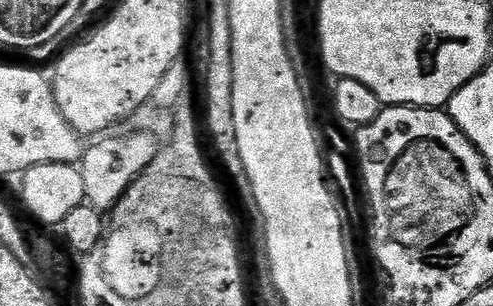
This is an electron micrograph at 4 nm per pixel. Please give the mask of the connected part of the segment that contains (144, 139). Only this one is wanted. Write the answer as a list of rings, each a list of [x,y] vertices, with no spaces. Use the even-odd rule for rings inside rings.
[[[136,131],[133,135],[116,135],[113,139],[103,139],[96,141],[101,141],[101,143],[96,143],[93,147],[89,146],[85,150],[78,166],[82,173],[85,200],[91,203],[93,207],[111,209],[123,197],[130,184],[148,168],[150,161],[154,161],[154,157],[158,154],[158,146],[156,147],[155,137],[148,131]]]

